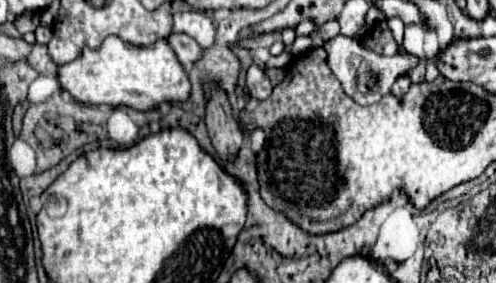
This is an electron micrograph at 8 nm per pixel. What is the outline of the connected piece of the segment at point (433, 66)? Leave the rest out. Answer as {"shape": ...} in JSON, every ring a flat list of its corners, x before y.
{"shape":[[439,49,432,56,432,59,430,58,430,59,426,60,426,63,425,63,425,67,426,67,425,81,427,81,428,83,430,83,430,81,434,81,434,79,436,79,436,77,438,77,438,75,439,75,436,57,438,57,438,55,440,55,440,53,442,53,442,51,444,51,444,49]]}

